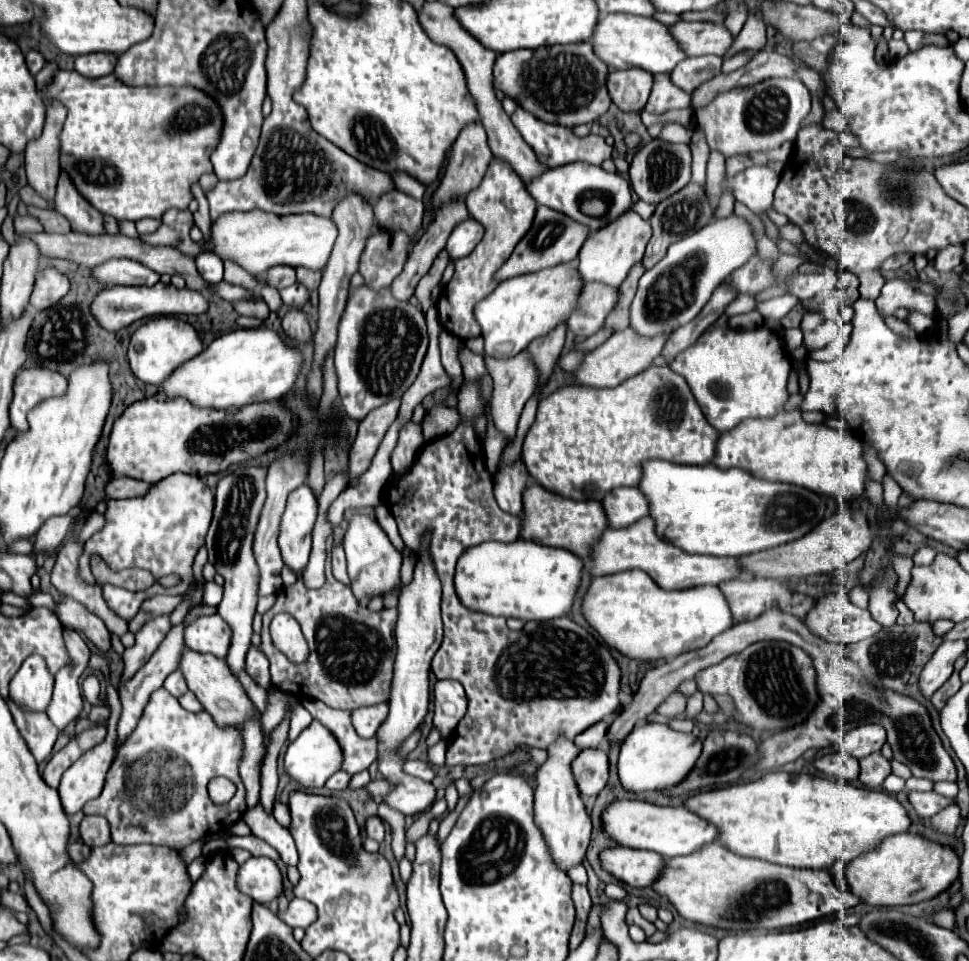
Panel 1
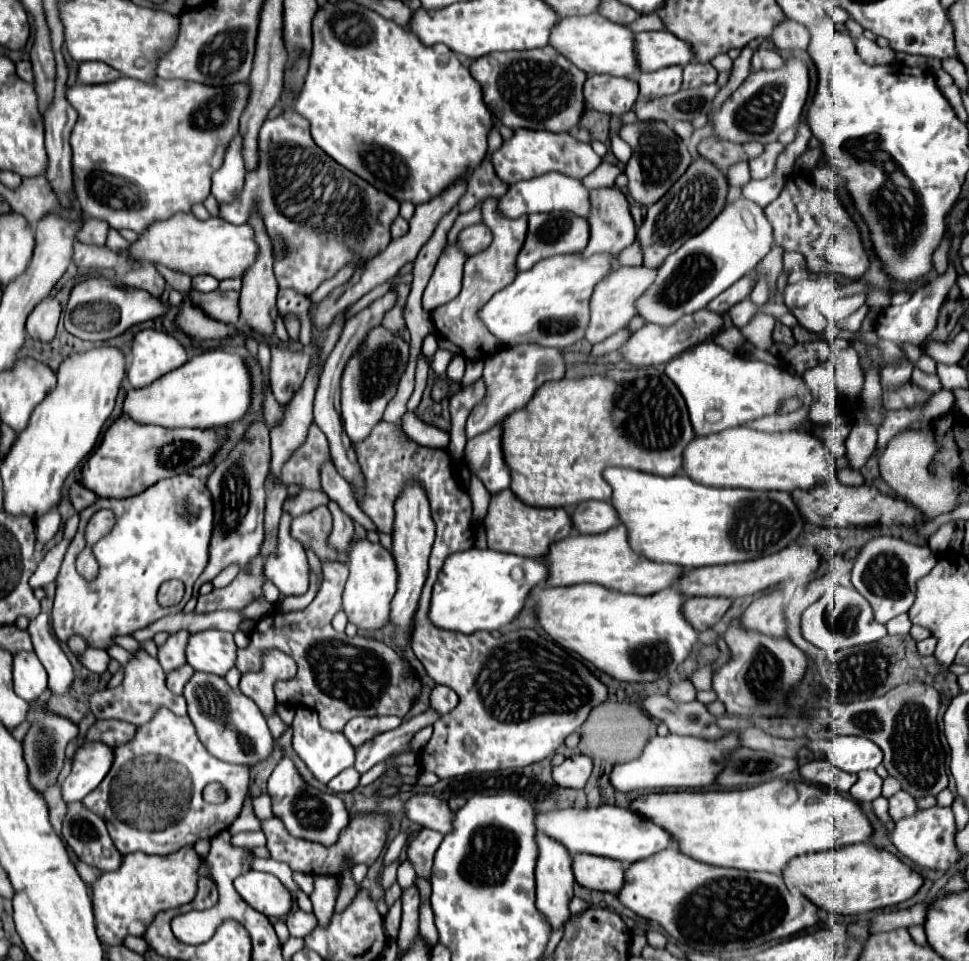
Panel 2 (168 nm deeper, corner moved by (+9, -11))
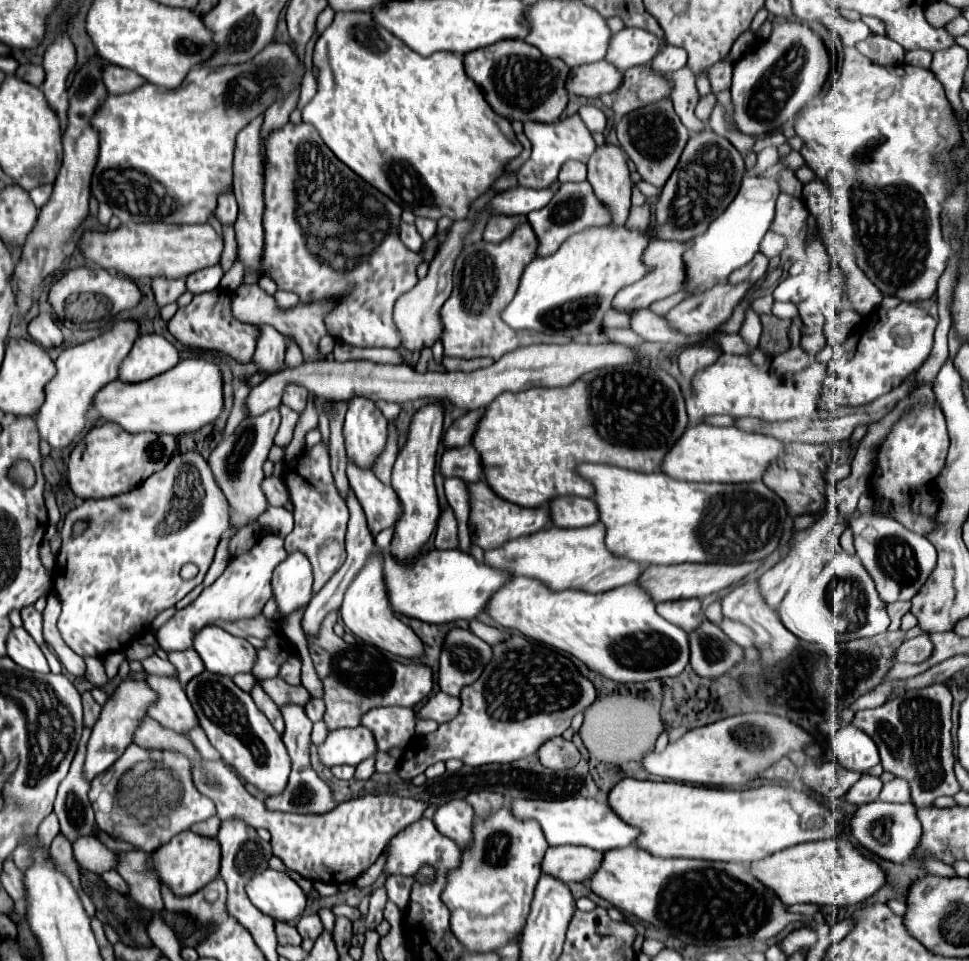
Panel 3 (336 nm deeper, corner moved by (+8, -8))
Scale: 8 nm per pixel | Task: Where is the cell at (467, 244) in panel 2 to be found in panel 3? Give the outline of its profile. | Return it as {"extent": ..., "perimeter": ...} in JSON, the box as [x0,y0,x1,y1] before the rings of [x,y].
{"extent":[484,216,526,242],"perimeter":[[[510,216],[510,218],[490,218],[484,230],[484,240],[486,242],[502,242],[506,236],[514,232],[514,226],[518,222],[526,222],[526,216]]]}

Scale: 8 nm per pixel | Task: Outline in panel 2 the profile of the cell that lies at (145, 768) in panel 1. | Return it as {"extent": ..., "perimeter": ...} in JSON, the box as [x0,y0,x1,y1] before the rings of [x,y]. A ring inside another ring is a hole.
{"extent":[81,709,249,855],"perimeter":[[[159,709],[149,723],[137,727],[137,733],[133,735],[129,743],[115,747],[113,755],[115,759],[107,777],[81,803],[87,809],[95,811],[107,823],[107,831],[113,839],[113,845],[117,847],[121,855],[135,853],[135,851],[153,853],[153,855],[175,853],[177,849],[195,845],[199,839],[217,837],[221,831],[229,829],[229,825],[241,813],[241,805],[243,805],[247,785],[249,785],[249,767],[225,763],[213,757],[201,745],[189,717],[177,717],[169,709]],[[213,781],[221,783],[221,787],[227,791],[227,801],[221,805],[211,805],[211,803],[205,805],[201,797],[201,791],[205,789],[205,785]]]}

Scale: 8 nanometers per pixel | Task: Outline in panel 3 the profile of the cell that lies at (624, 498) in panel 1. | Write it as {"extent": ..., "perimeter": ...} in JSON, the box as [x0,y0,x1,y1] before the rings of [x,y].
{"extent":[548,496,598,528],"perimeter":[[[562,496],[554,498],[548,504],[550,518],[554,518],[552,526],[558,528],[580,528],[598,522],[598,508],[594,500],[580,496]]]}

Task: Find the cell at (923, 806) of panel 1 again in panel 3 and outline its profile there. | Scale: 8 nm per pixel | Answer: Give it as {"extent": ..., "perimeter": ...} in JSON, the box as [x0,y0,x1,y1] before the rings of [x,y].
{"extent":[880,778,910,802],"perimeter":[[[894,778],[882,786],[880,800],[884,802],[910,802],[910,786],[902,778]]]}

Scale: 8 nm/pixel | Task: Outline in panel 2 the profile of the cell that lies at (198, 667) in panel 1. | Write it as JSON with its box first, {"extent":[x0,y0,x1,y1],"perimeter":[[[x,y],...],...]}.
{"extent":[185,671,273,767],"perimeter":[[[195,671],[185,685],[185,699],[189,707],[189,719],[193,721],[201,743],[221,761],[253,767],[265,761],[273,751],[273,737],[263,713],[241,691],[231,689],[223,677]]]}

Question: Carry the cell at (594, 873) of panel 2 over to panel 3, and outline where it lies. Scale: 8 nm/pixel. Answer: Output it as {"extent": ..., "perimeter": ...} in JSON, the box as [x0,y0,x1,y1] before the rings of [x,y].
{"extent":[542,846,602,882],"perimeter":[[[550,846],[542,858],[542,874],[550,874],[562,882],[586,882],[600,866],[602,852],[582,846]]]}

